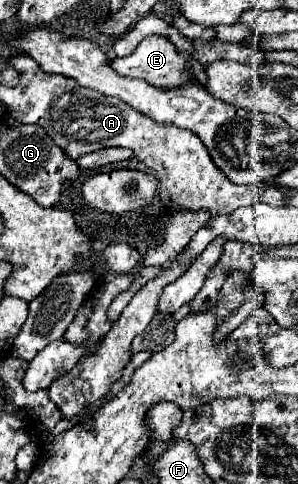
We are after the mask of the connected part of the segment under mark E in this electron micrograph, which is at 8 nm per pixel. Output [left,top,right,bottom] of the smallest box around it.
[111,35,193,89]

